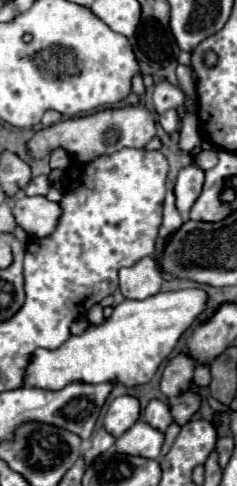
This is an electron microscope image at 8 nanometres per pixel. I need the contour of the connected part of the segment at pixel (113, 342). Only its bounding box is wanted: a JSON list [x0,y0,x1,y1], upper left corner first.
[24,289,208,391]

